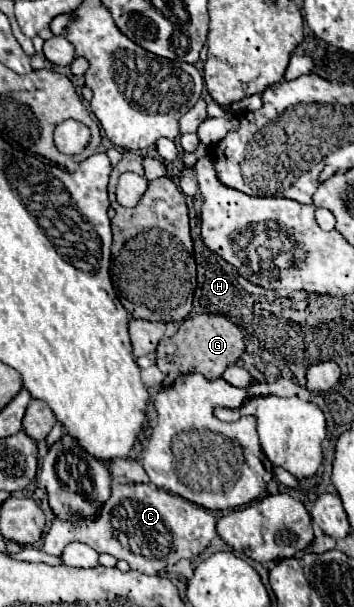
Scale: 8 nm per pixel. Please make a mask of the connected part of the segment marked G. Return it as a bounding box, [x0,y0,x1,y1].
[156,315,244,379]

